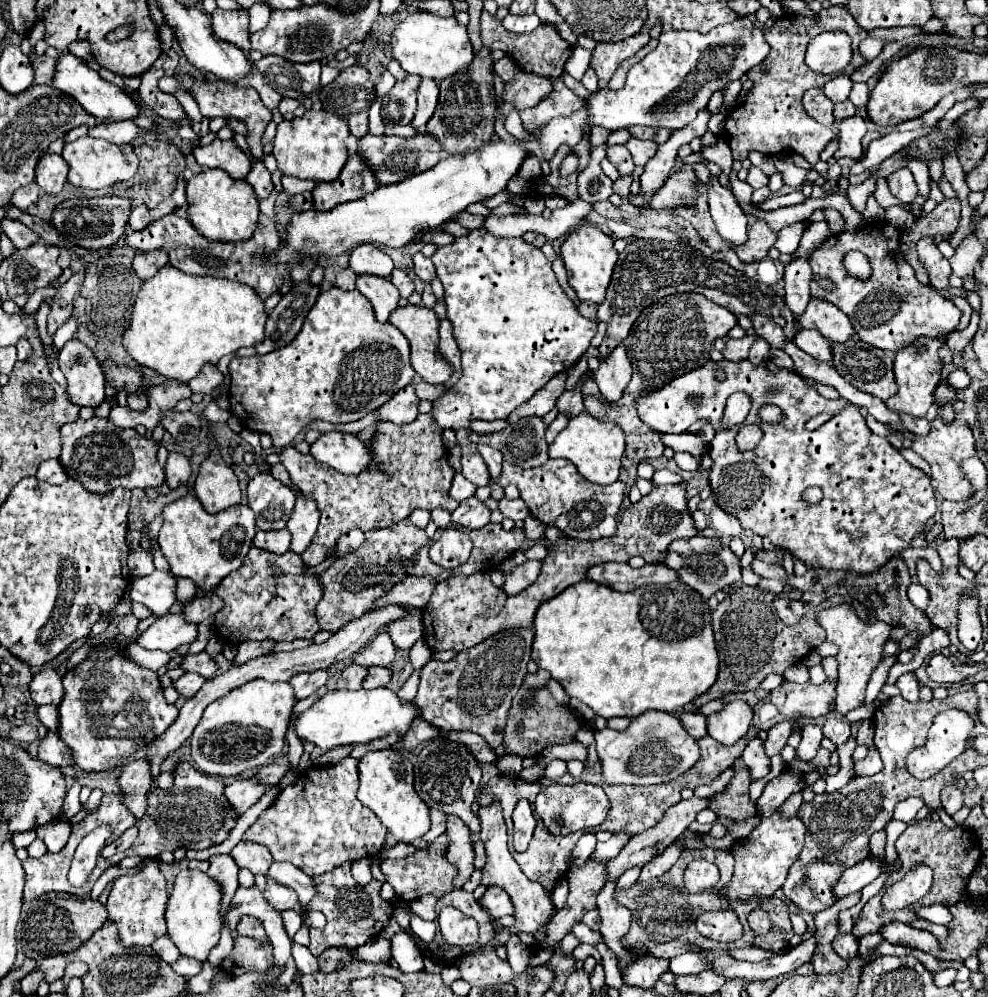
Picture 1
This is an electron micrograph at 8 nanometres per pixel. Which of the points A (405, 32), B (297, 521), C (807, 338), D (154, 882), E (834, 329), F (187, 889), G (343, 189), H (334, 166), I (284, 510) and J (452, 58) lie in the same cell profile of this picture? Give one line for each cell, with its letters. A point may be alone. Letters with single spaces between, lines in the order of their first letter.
A J
B
C
D
E
F
G
H
I

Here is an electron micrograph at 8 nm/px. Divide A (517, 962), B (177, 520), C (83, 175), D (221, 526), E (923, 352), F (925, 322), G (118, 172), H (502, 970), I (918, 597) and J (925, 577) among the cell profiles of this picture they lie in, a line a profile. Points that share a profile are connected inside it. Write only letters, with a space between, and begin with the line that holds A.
A
B D
C G
E
F
H
I
J

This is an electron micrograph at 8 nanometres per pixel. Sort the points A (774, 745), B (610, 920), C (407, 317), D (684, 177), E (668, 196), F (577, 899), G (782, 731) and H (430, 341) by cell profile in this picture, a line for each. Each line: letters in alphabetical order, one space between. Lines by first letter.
A G
B
C H
D E
F

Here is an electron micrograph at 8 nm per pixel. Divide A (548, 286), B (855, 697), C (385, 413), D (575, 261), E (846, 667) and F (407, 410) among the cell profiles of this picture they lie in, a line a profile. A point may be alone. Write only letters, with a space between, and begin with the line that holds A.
A
B E
C F
D

